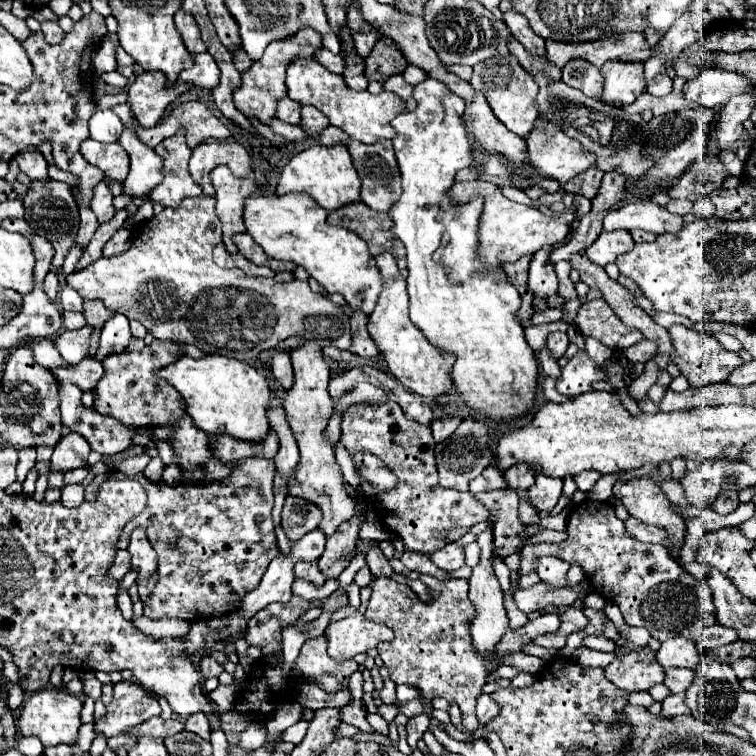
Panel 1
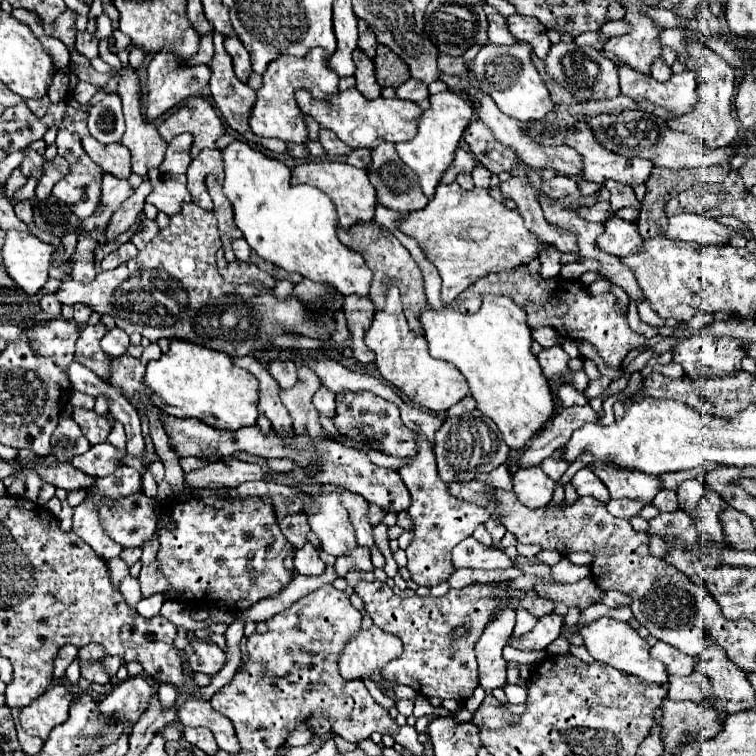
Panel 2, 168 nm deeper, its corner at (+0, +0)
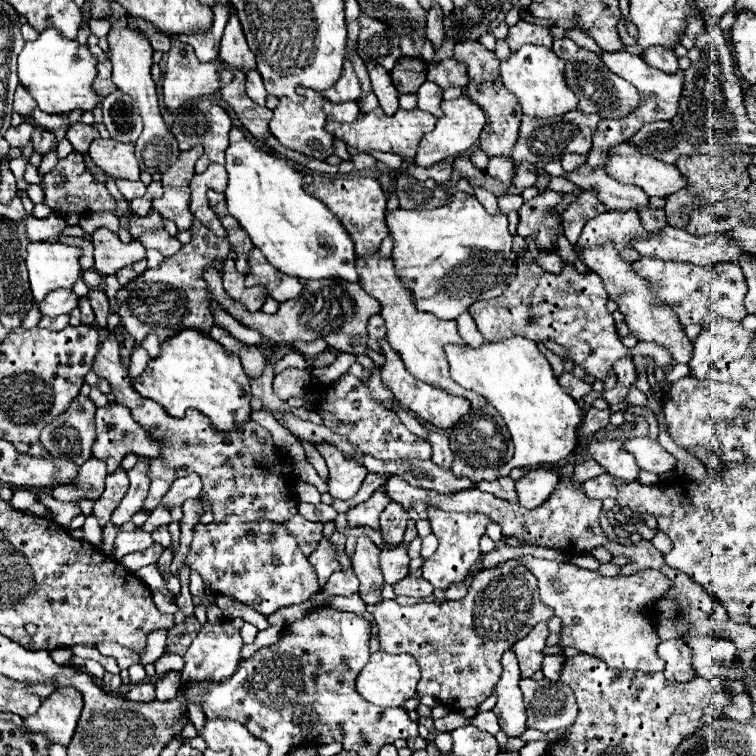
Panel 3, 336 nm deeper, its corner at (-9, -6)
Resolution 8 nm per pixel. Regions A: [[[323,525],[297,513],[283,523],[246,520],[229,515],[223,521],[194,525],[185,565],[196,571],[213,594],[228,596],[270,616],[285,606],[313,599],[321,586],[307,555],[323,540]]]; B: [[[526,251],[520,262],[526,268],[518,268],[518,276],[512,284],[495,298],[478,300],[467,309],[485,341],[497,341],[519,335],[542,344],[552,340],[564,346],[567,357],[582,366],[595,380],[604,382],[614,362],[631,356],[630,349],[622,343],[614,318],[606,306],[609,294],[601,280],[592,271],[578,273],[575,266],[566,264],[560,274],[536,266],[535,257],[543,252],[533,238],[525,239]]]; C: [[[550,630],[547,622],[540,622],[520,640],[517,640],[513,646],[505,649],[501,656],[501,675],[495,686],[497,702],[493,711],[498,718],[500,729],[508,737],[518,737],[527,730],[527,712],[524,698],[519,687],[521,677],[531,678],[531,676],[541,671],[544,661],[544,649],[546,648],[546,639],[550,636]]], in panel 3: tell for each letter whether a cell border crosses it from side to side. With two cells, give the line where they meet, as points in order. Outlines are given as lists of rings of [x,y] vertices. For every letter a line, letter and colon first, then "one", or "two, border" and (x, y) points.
A: two, border (283, 523), (282, 525), (306, 555)
B: one
C: two, border (511, 647), (515, 653), (521, 676)

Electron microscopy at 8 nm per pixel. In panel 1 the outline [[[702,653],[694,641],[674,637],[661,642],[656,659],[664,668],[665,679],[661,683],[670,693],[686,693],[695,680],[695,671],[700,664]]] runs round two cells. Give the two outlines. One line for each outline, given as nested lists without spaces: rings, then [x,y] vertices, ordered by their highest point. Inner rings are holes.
[[[674,637],[661,642],[656,652],[656,659],[664,669],[688,668],[696,671],[700,664],[702,653],[694,641],[688,638]]]
[[[667,668],[664,669],[665,679],[661,683],[667,686],[670,693],[686,693],[691,683],[695,680],[695,671],[688,668]]]

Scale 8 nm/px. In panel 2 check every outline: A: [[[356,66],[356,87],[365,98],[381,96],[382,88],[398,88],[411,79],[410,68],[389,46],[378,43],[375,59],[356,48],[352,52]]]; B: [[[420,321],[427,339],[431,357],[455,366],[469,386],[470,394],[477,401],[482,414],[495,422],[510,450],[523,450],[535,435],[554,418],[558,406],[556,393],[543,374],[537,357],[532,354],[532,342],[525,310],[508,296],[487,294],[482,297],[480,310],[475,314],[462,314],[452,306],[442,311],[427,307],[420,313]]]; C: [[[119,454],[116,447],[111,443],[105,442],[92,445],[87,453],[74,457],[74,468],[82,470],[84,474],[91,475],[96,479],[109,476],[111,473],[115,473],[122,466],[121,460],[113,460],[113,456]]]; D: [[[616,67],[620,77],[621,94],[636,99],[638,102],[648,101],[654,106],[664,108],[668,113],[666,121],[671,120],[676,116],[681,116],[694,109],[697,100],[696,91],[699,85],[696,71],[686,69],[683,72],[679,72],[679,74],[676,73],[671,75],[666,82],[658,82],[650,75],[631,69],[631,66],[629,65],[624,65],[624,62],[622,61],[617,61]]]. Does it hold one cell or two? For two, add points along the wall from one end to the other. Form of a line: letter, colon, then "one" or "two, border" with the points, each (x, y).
A: two, border (374, 59), (376, 81), (382, 87)
B: one
C: one
D: one

